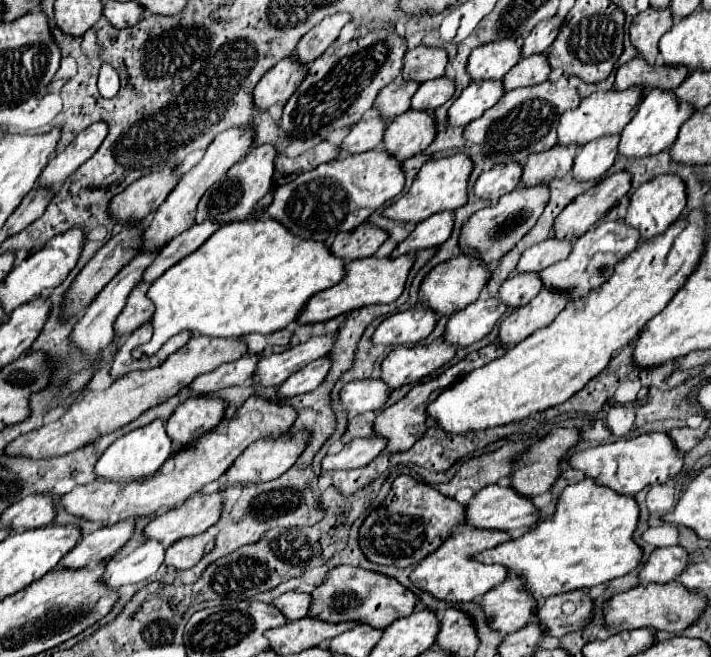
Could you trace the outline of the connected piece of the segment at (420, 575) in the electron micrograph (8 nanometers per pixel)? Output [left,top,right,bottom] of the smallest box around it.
[411,526,511,602]

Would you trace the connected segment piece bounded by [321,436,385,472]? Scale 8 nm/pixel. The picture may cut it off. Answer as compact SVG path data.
M357 438L343 446L337 454L327 454L321 462L323 472L333 470L355 470L361 466L367 466L373 458L379 456L379 452L385 448L385 442L381 438Z

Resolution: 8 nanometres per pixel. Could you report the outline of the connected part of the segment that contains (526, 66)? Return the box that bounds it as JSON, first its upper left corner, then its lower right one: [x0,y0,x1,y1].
[503,54,551,92]

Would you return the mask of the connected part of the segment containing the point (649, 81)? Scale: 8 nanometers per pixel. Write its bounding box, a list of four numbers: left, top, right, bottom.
[615,58,687,90]

